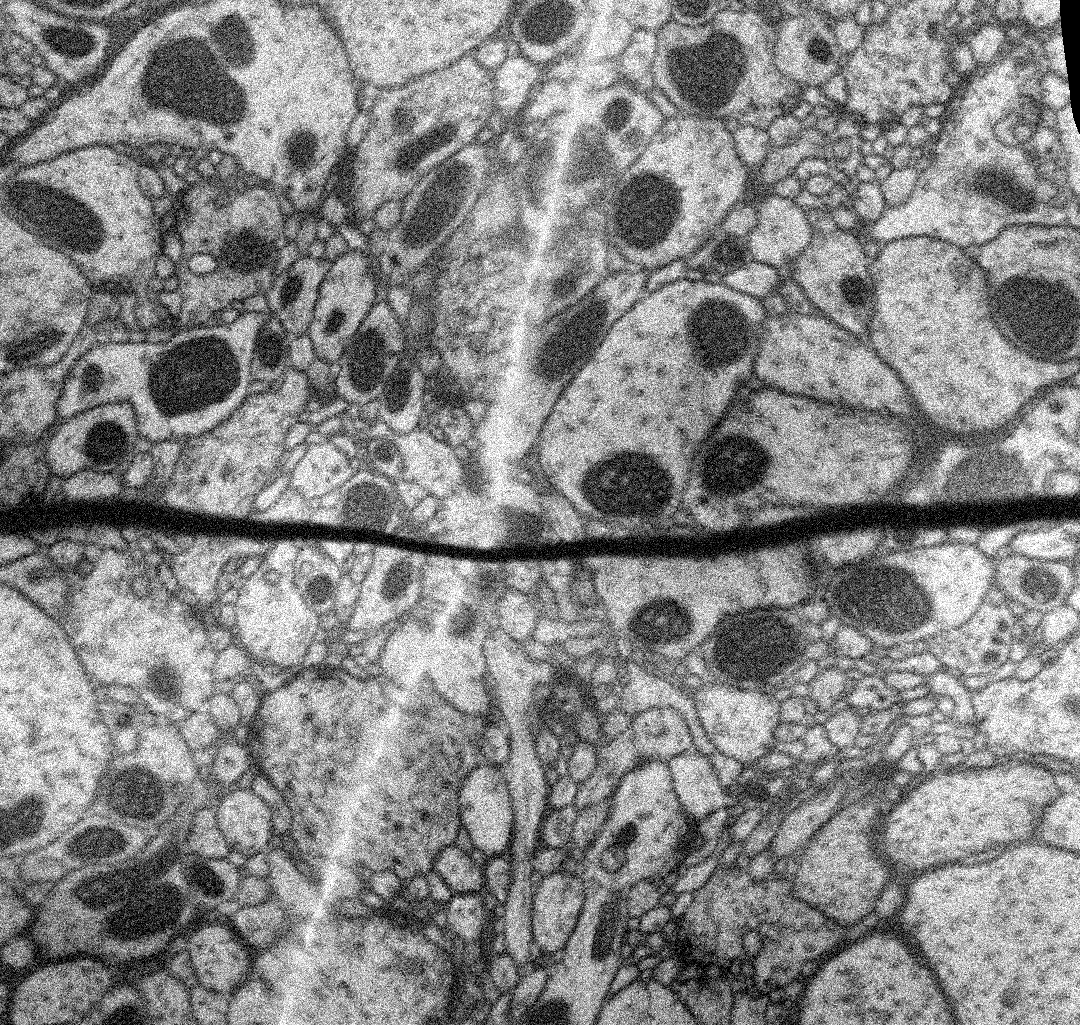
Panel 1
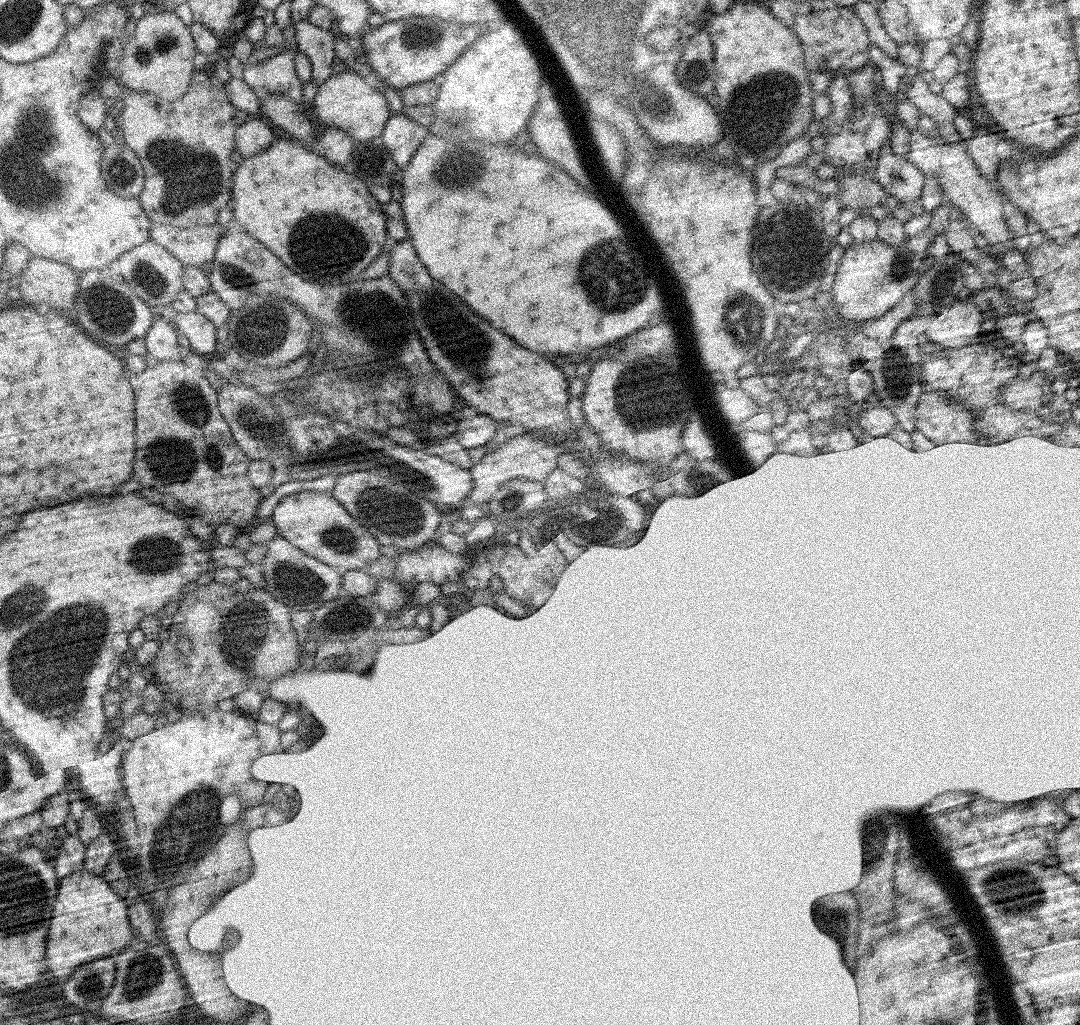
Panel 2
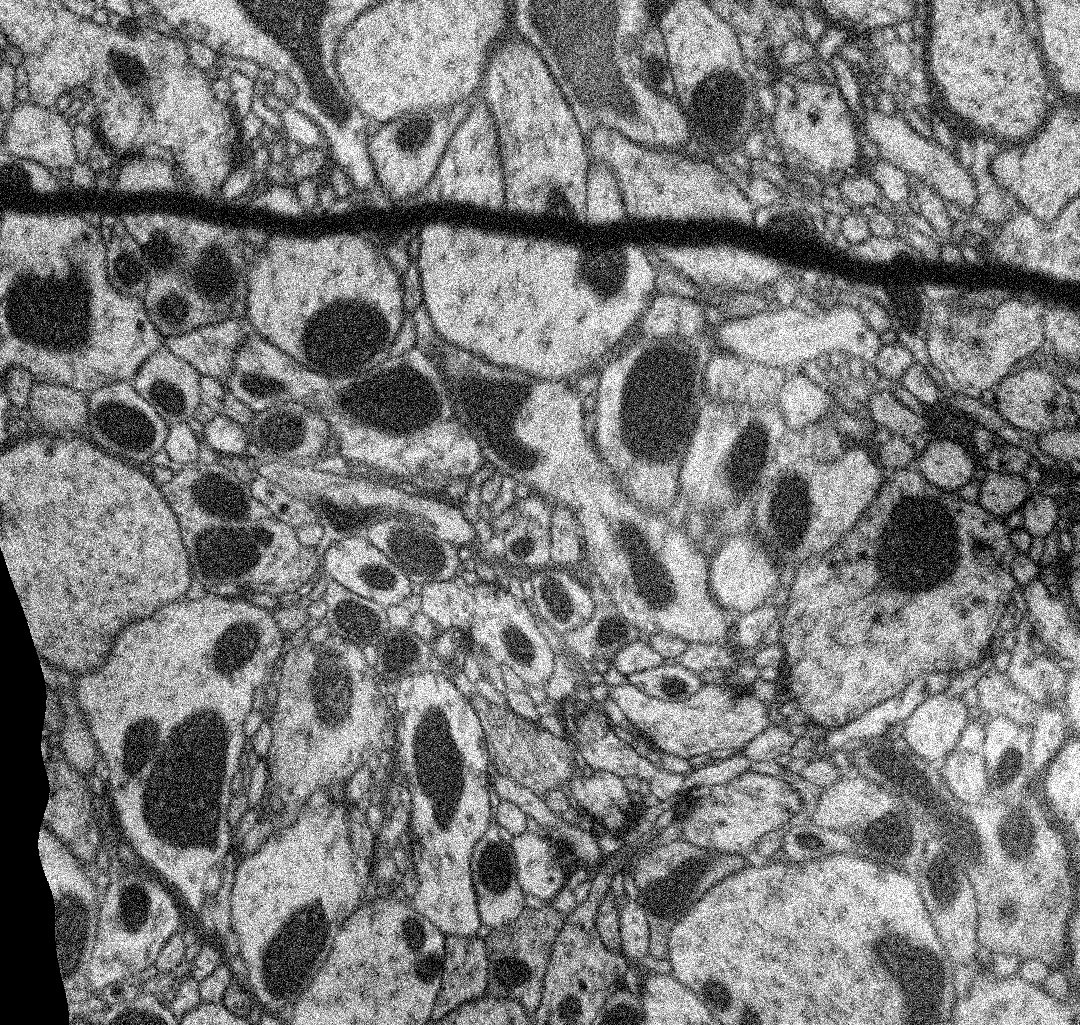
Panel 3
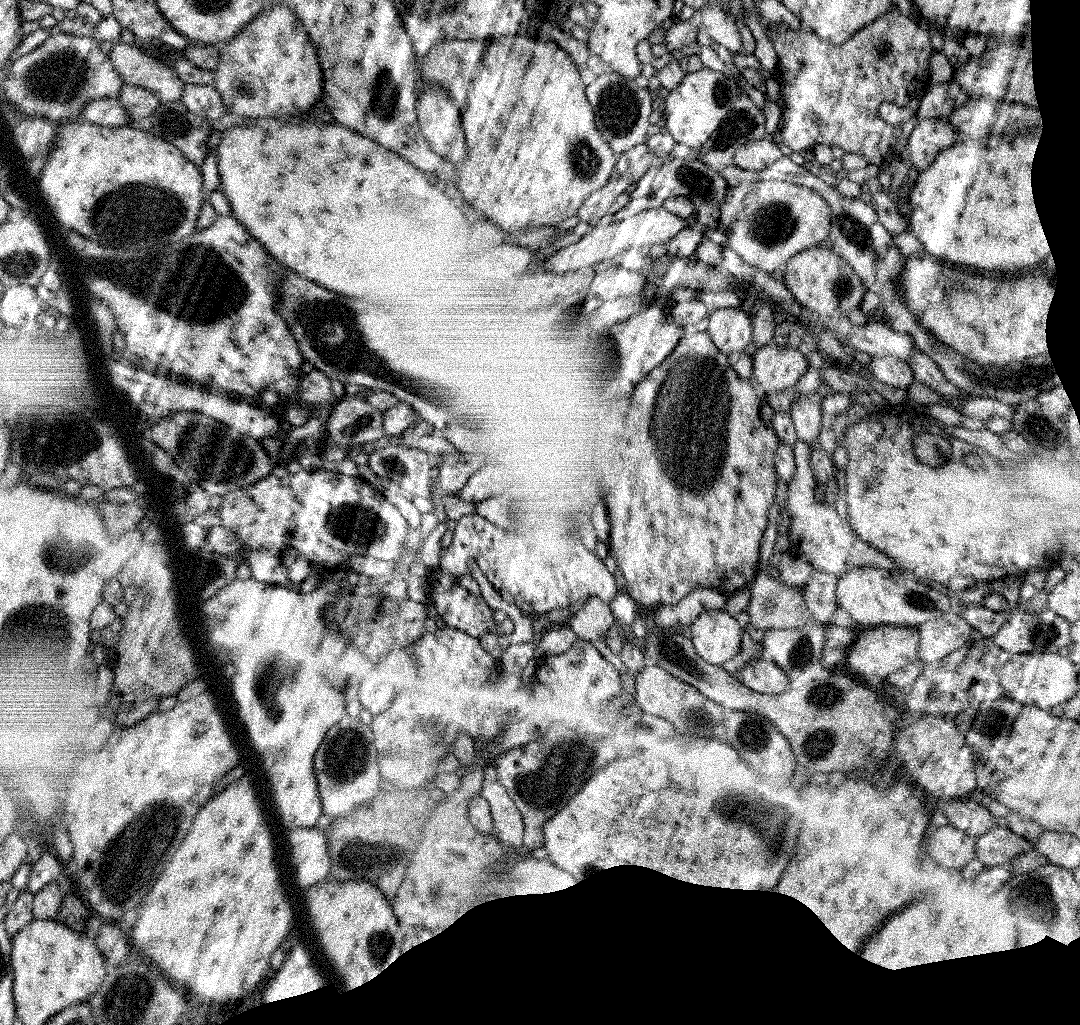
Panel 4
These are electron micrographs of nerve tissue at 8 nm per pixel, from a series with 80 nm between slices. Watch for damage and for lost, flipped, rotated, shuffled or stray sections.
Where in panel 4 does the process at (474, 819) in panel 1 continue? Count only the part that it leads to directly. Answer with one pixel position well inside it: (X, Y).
(732, 329)

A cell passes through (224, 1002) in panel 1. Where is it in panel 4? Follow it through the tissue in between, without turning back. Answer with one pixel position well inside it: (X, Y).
(942, 637)

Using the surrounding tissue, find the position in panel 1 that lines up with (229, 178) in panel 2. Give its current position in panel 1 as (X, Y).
(708, 114)

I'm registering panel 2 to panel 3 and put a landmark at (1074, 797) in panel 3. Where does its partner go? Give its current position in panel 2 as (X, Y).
(941, 803)

